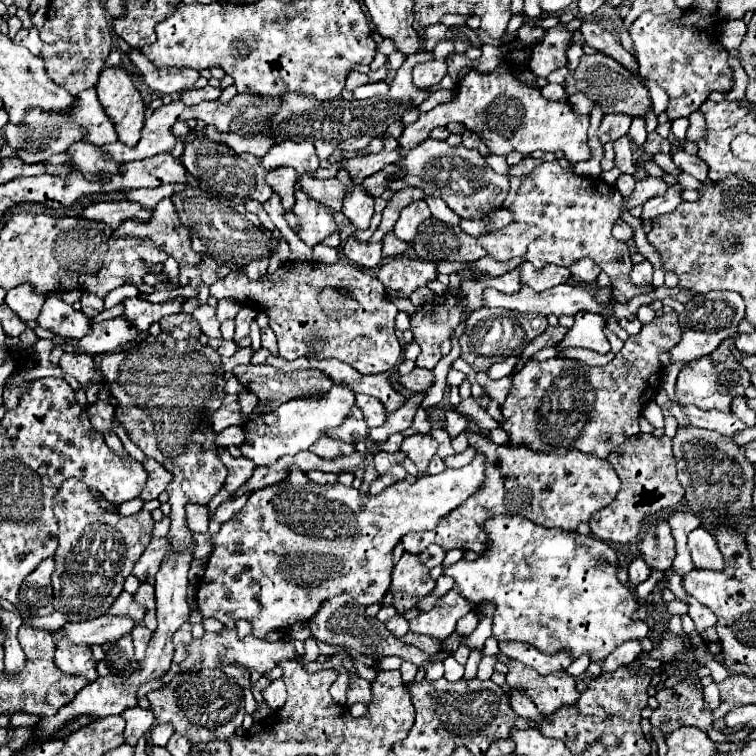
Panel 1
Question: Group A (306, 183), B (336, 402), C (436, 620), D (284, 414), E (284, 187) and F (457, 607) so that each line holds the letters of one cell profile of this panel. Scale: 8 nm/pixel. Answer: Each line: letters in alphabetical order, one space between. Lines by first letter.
A
B D
C F
E

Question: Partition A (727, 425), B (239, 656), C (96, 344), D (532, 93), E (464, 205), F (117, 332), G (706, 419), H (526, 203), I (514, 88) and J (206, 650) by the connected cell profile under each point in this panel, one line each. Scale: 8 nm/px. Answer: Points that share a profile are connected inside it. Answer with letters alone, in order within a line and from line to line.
A G
B J
C F
D I
E
H

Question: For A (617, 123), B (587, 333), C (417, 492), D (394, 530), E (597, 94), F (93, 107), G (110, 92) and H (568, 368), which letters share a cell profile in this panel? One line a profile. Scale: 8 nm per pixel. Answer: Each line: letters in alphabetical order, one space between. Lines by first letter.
A
B
C D
E
F
G
H

